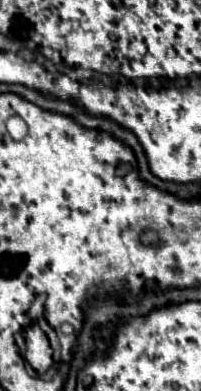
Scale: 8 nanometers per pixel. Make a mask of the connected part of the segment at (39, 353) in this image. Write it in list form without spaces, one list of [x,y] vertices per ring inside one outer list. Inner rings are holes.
[[[27,327],[23,331],[23,335],[25,335],[25,343],[27,343],[27,361],[29,361],[29,365],[37,373],[47,373],[53,365],[49,339],[37,327]]]

